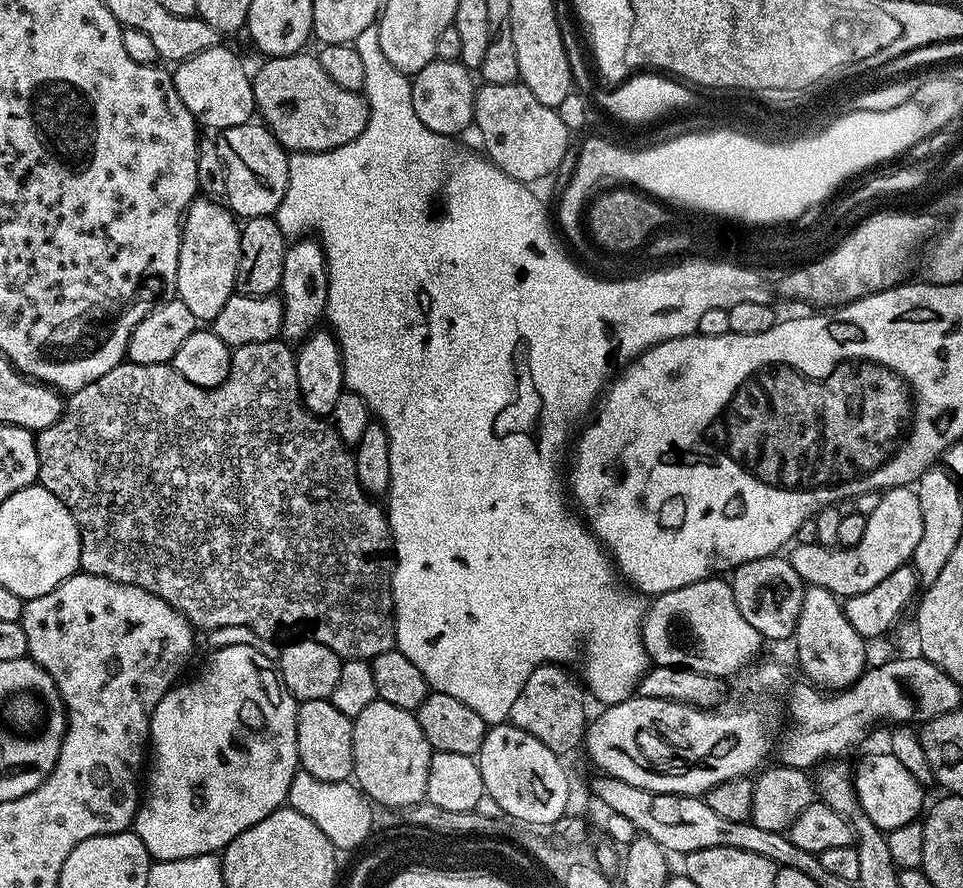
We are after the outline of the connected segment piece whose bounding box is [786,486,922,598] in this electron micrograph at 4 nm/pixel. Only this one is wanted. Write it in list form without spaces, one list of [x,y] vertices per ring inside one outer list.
[[[911,487],[889,488],[881,495],[878,506],[868,515],[866,522],[866,534],[862,534],[862,539],[852,548],[837,547],[835,550],[824,550],[820,556],[820,561],[816,564],[816,572],[812,572],[812,551],[813,545],[797,544],[791,545],[792,553],[787,553],[787,560],[790,566],[794,566],[794,571],[798,573],[798,578],[803,580],[808,586],[822,586],[822,590],[830,590],[830,594],[847,598],[854,594],[866,594],[866,590],[871,590],[873,586],[878,586],[882,578],[890,578],[894,570],[905,567],[911,561],[914,550],[922,538],[922,506],[918,506],[918,498]]]

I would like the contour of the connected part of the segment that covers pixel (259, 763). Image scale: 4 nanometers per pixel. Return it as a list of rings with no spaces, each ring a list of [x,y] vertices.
[[[232,645],[225,648],[215,649],[211,653],[212,657],[205,662],[200,668],[200,673],[193,680],[185,679],[183,682],[177,683],[170,691],[164,695],[158,702],[158,706],[154,706],[152,711],[152,720],[148,724],[148,738],[150,741],[150,759],[146,764],[146,772],[148,768],[148,781],[142,784],[142,799],[139,801],[136,809],[136,819],[134,821],[134,830],[138,834],[138,838],[142,838],[142,846],[146,846],[146,850],[152,855],[153,861],[157,860],[177,860],[178,858],[194,858],[195,856],[211,856],[219,853],[234,838],[238,838],[238,834],[242,834],[242,830],[250,830],[250,826],[254,826],[258,822],[262,822],[262,818],[269,816],[271,812],[285,807],[288,799],[288,791],[291,788],[291,782],[298,771],[298,750],[296,749],[296,709],[298,701],[294,699],[284,688],[284,683],[280,680],[280,673],[274,667],[273,661],[266,659],[253,646]]]

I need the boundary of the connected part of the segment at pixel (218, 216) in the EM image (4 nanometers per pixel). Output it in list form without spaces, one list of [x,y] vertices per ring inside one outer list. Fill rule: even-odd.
[[[197,198],[184,213],[180,229],[176,296],[198,322],[210,322],[237,291],[240,228],[235,215],[212,198]],[[237,223],[237,224],[236,224]]]

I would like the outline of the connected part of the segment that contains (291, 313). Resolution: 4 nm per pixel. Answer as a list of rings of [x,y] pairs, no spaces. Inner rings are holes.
[[[300,238],[289,243],[284,250],[282,262],[282,282],[278,289],[282,302],[282,324],[280,336],[285,341],[303,341],[309,332],[321,323],[328,305],[328,261],[315,238]]]

